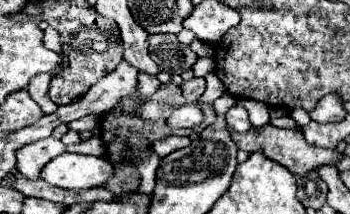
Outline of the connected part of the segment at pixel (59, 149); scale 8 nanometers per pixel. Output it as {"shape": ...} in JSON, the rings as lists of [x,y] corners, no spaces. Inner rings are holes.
{"shape":[[[42,138],[30,144],[24,144],[18,152],[16,152],[16,170],[24,176],[28,176],[30,180],[40,180],[40,168],[44,168],[44,164],[52,158],[56,158],[58,154],[64,152],[64,144],[56,138]]]}

